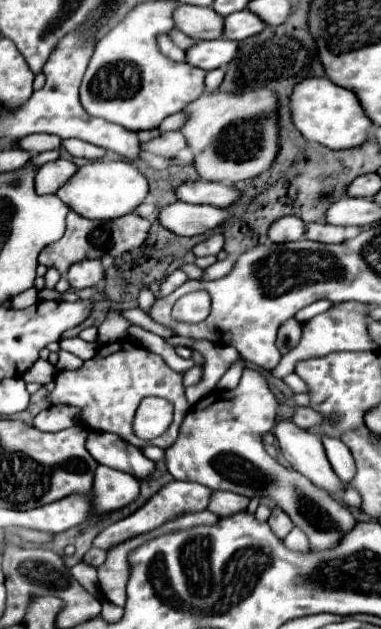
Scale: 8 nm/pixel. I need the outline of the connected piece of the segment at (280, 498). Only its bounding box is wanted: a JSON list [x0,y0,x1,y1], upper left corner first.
[163,368,357,550]

